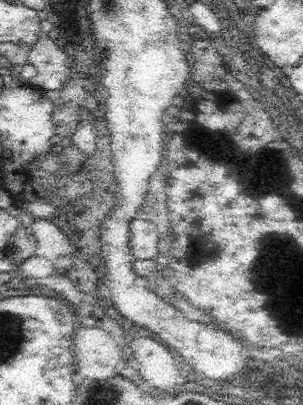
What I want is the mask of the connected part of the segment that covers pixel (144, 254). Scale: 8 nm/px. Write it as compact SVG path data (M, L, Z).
M140 218L130 221L129 245L134 259L154 259L161 255L158 251L158 239L160 237L154 223Z

